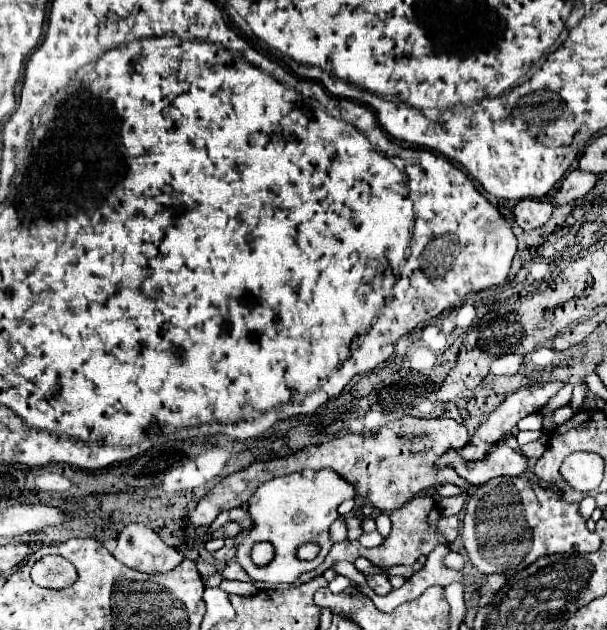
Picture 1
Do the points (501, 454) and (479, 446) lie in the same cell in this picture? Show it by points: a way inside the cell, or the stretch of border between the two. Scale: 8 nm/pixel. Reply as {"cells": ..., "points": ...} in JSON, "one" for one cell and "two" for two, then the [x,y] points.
{"cells":"two","points":[[459,451],[465,460],[476,462],[476,460],[486,458],[491,452],[493,445],[504,441]]}

